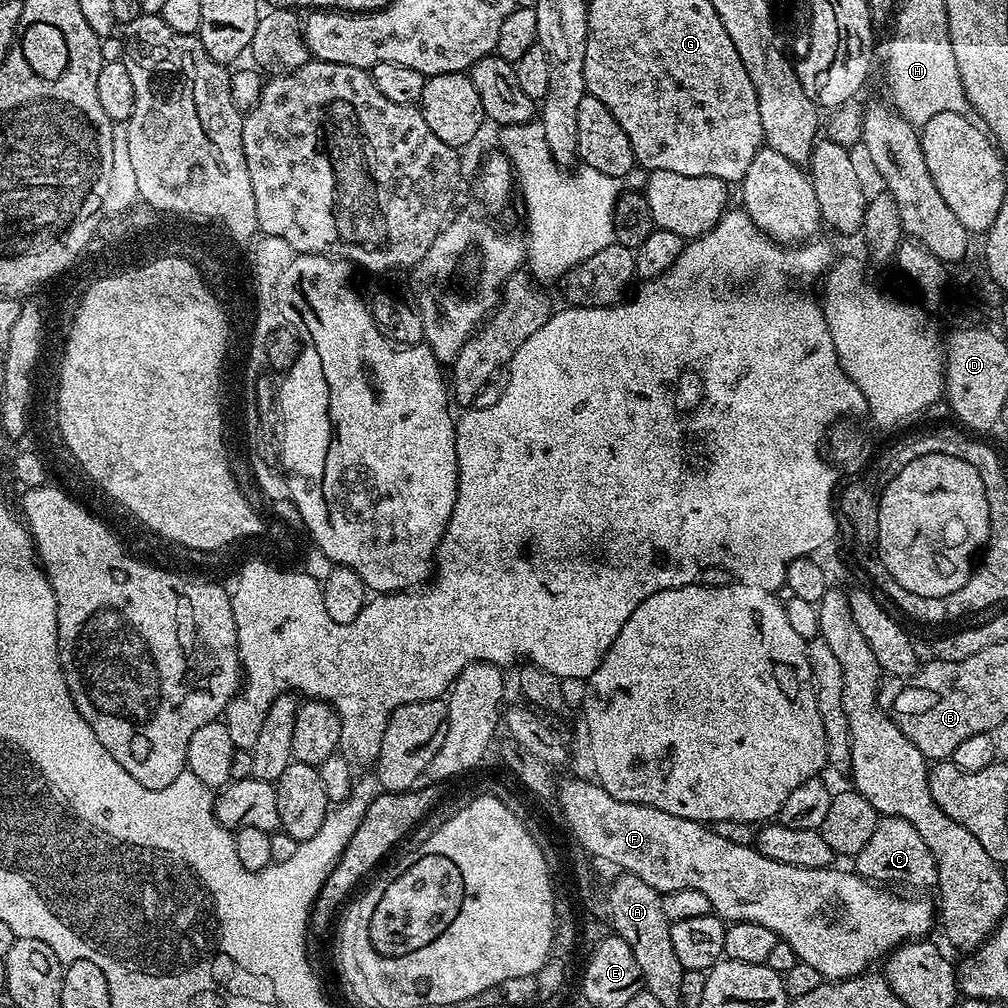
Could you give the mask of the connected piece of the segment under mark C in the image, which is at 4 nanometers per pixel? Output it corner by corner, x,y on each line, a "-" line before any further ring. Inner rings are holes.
880,816
870,840
854,856
854,868
866,880
884,886
899,886
904,890
924,890
936,884
936,863
930,846
922,842
922,834
906,822
906,818
-
896,884
901,884
896,885
-
904,887
904,888
903,888

